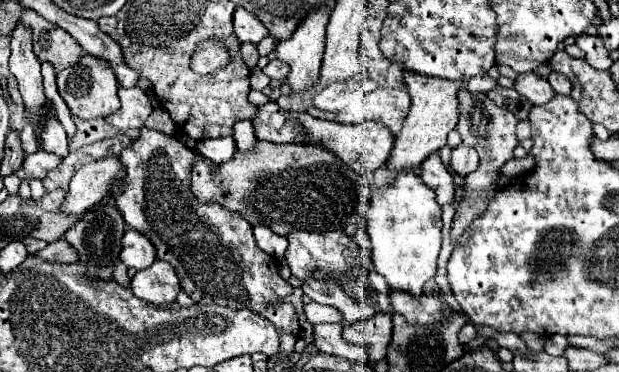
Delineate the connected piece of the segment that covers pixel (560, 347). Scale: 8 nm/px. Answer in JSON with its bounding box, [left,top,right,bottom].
[544,335,568,356]

